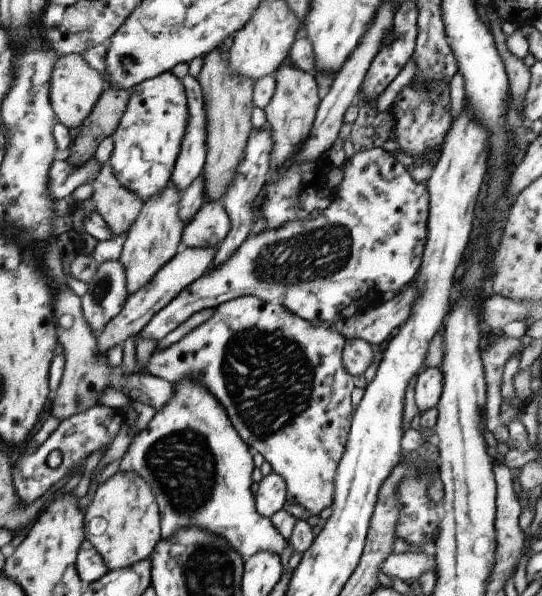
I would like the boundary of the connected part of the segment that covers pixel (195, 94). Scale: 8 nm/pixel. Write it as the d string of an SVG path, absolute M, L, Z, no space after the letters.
M185 75L180 81L185 89L189 119L170 175L170 184L182 194L189 187L189 183L203 170L206 153L205 113L203 113L203 95L199 83L189 75Z

